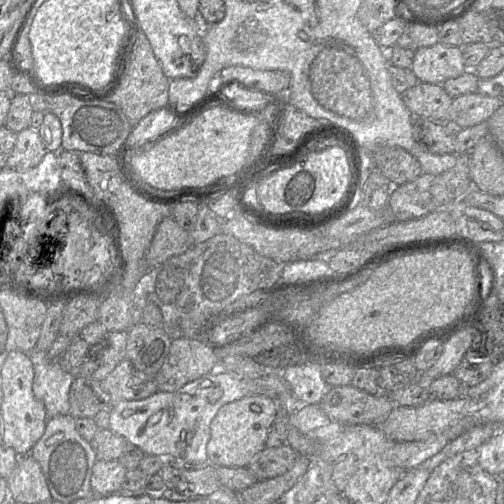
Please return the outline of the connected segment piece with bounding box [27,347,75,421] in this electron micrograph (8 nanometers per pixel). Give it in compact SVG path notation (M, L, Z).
M36 347L27 353L33 363L32 390L46 409L48 419L69 414L69 390L75 373L62 369L58 361L52 361L47 351Z

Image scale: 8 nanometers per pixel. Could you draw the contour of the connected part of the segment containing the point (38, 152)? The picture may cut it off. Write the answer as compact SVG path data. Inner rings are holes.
M28 127L17 133L16 144L6 160L5 168L26 171L37 166L46 152L38 129Z

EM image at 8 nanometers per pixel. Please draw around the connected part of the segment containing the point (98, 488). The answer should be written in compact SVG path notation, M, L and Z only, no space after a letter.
M97 460L92 468L91 488L96 495L105 496L122 491L127 469L119 460Z

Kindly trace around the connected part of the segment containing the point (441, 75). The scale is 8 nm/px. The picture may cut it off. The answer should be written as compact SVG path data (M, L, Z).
M437 43L415 51L412 72L419 82L443 84L466 72L462 47Z

